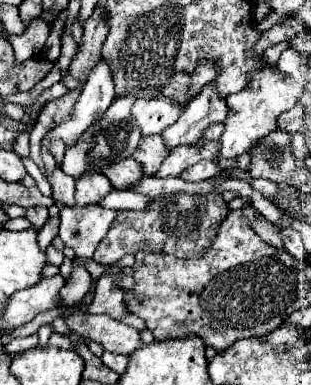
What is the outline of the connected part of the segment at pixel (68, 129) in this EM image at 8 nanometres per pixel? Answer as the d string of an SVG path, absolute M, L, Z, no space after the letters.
M101 59L89 73L87 83L83 85L81 97L75 105L73 117L63 121L59 127L55 127L53 131L47 133L47 139L61 139L67 143L73 143L75 137L79 137L99 115L103 115L103 111L107 111L107 107L111 105L111 101L115 99L115 83L113 83L113 75L109 65L105 63L105 59Z

